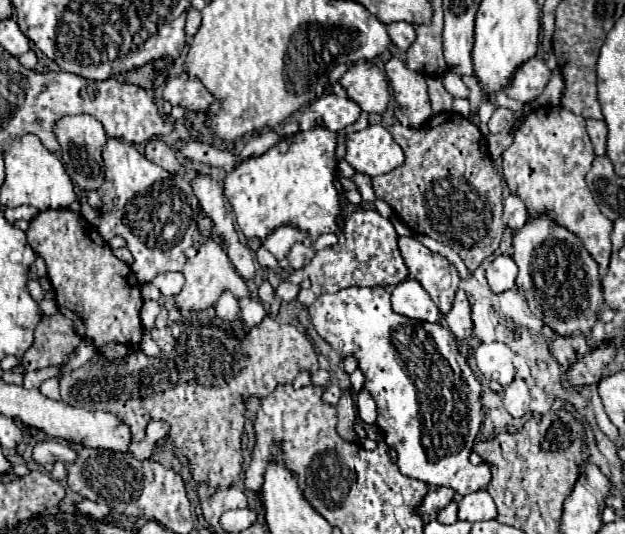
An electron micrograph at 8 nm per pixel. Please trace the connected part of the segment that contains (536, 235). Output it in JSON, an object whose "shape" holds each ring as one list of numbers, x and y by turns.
{"shape":[[531,215,527,223,521,229,517,229,513,237,513,249,513,259,519,267,517,289,521,295,525,295,529,309,559,335,583,335,591,331,603,303,603,287,599,279,599,265,583,247,583,241,569,229,557,225,549,215]]}

